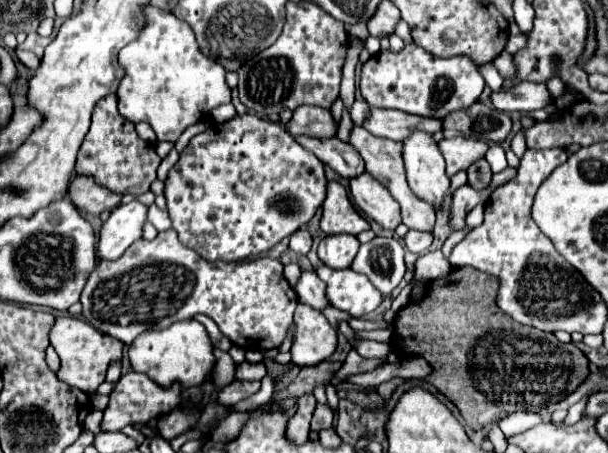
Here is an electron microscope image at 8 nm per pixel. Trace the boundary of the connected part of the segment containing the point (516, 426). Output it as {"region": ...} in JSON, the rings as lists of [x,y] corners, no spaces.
{"region":[[[511,413],[501,421],[501,431],[503,433],[523,433],[535,425],[539,425],[541,419],[537,413]]]}

